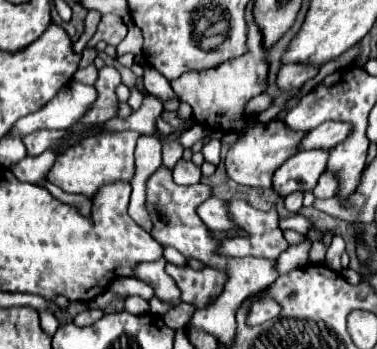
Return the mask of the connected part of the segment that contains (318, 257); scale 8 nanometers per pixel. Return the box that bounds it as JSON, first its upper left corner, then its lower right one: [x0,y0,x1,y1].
[309,240,327,264]

